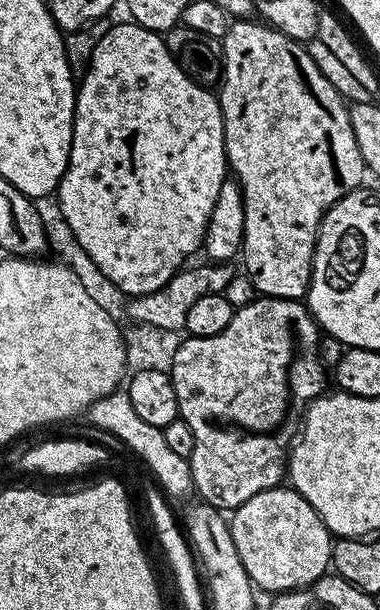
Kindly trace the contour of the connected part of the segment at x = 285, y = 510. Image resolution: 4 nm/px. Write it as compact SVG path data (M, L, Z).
M270 487L234 508L230 535L246 575L258 590L278 594L298 590L322 578L331 564L333 536L316 510L294 488Z

